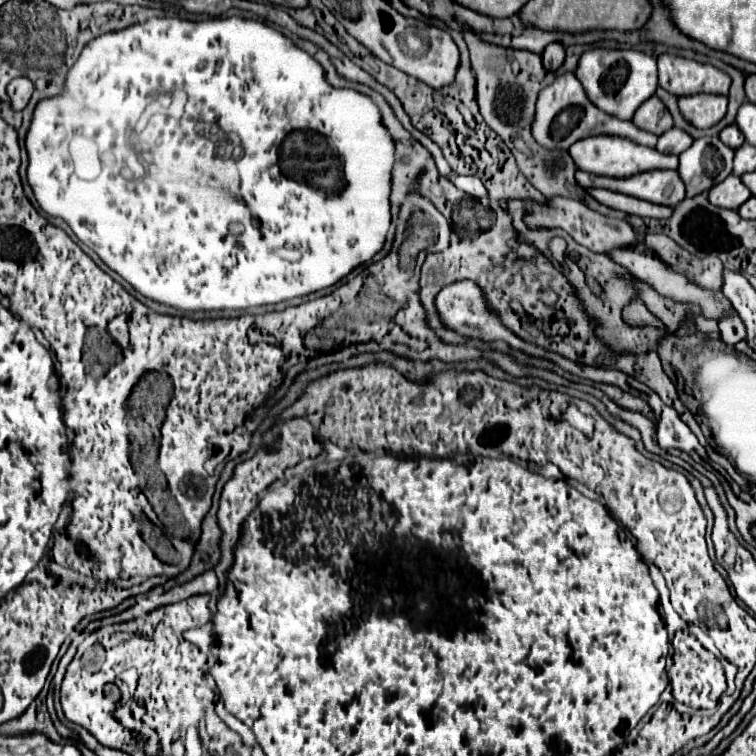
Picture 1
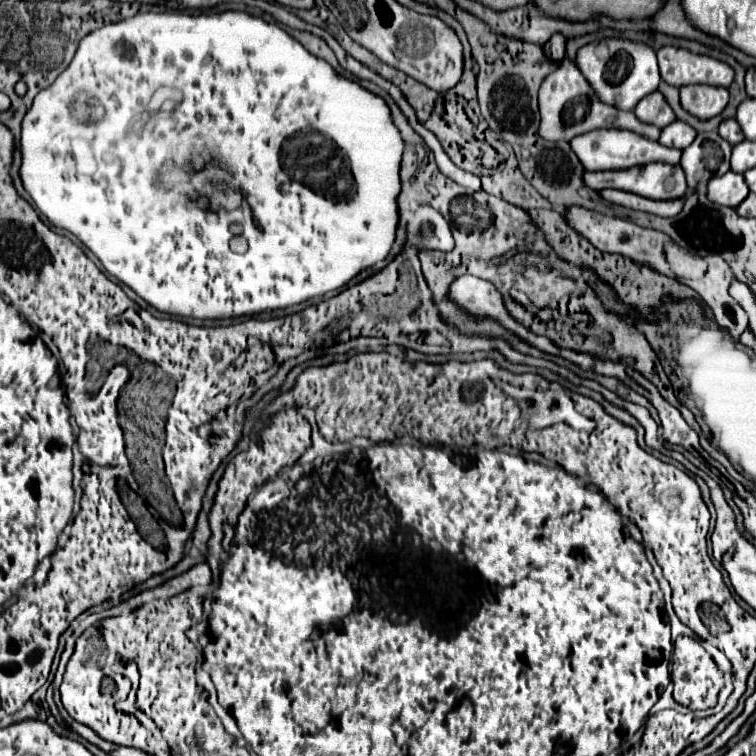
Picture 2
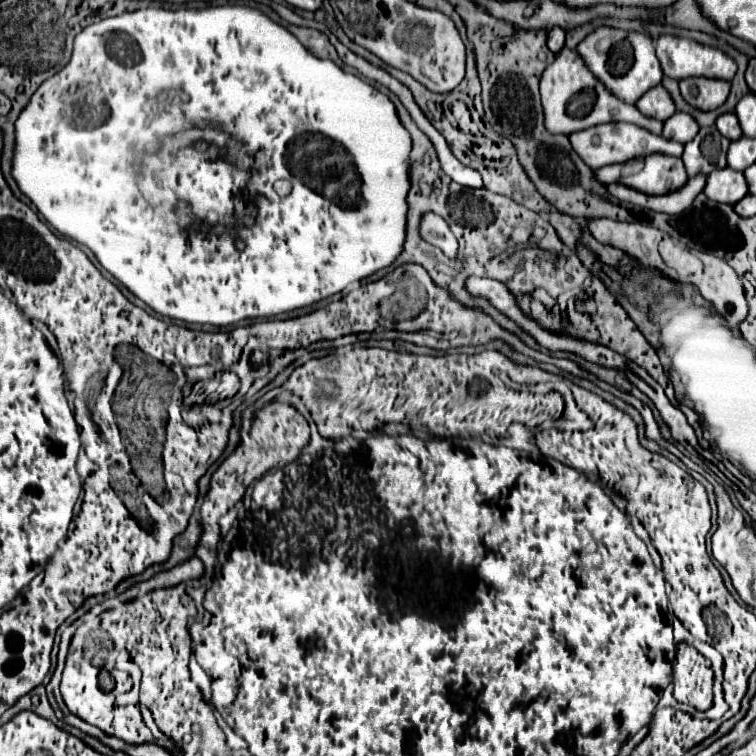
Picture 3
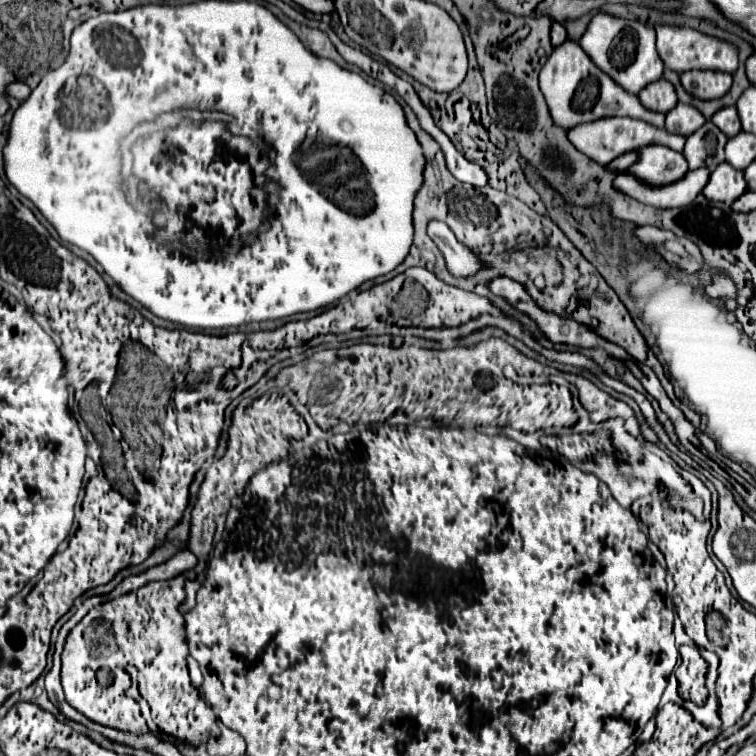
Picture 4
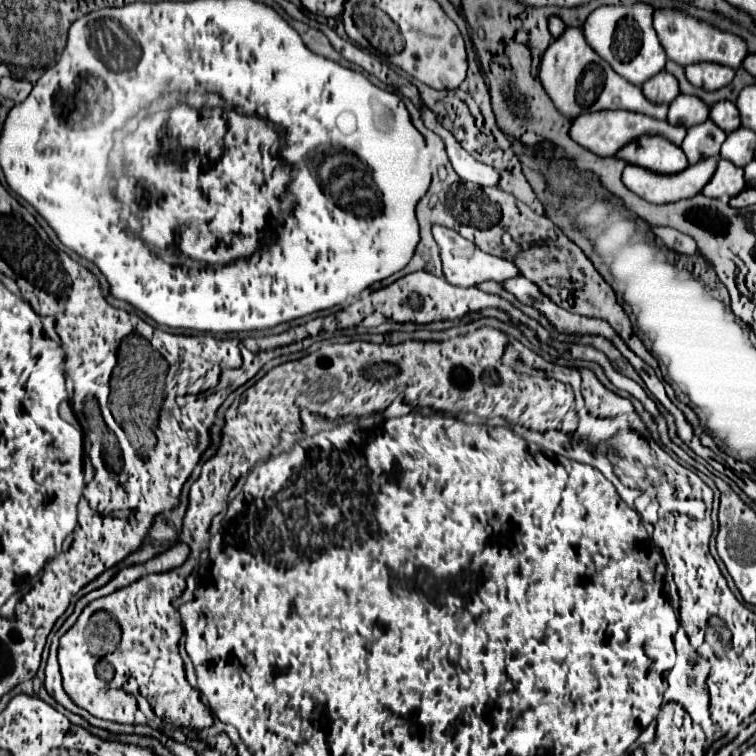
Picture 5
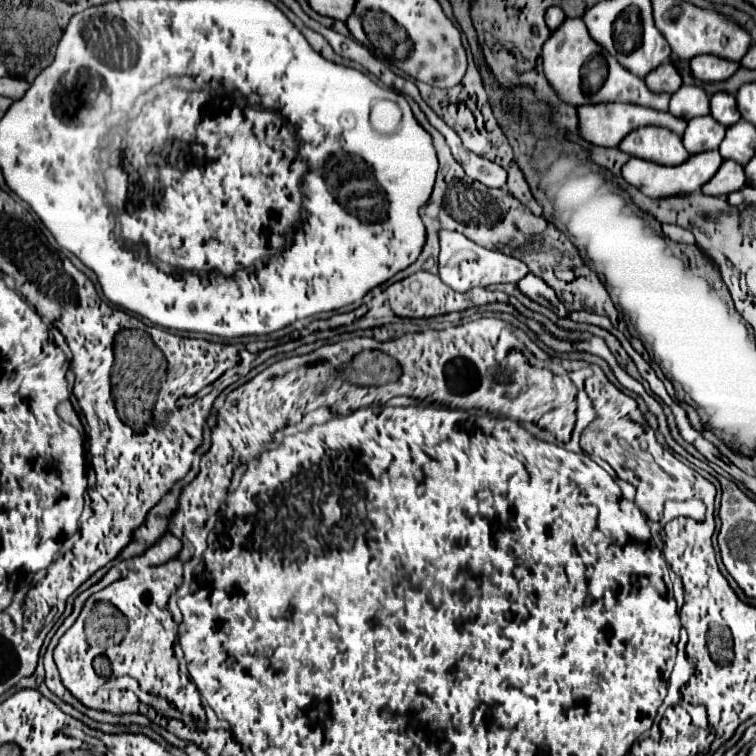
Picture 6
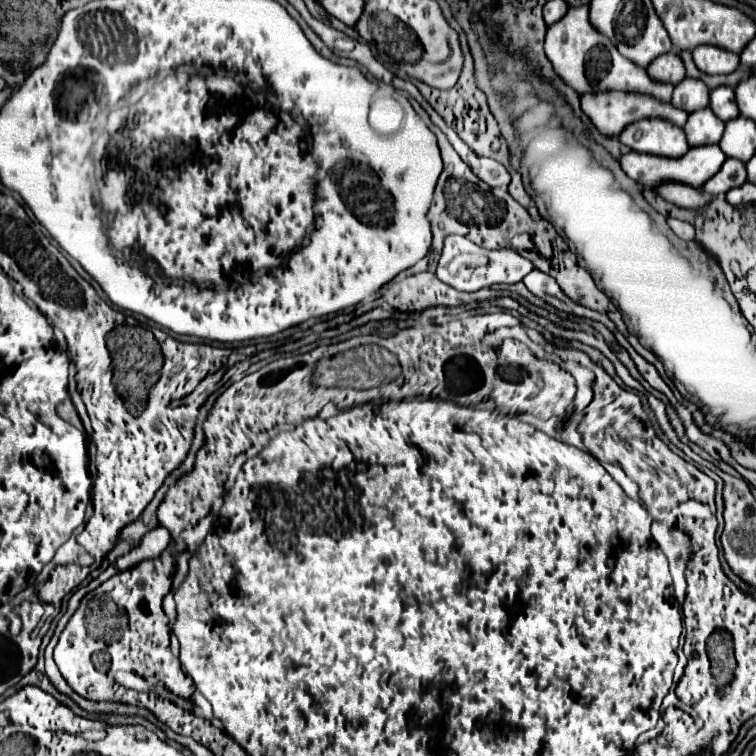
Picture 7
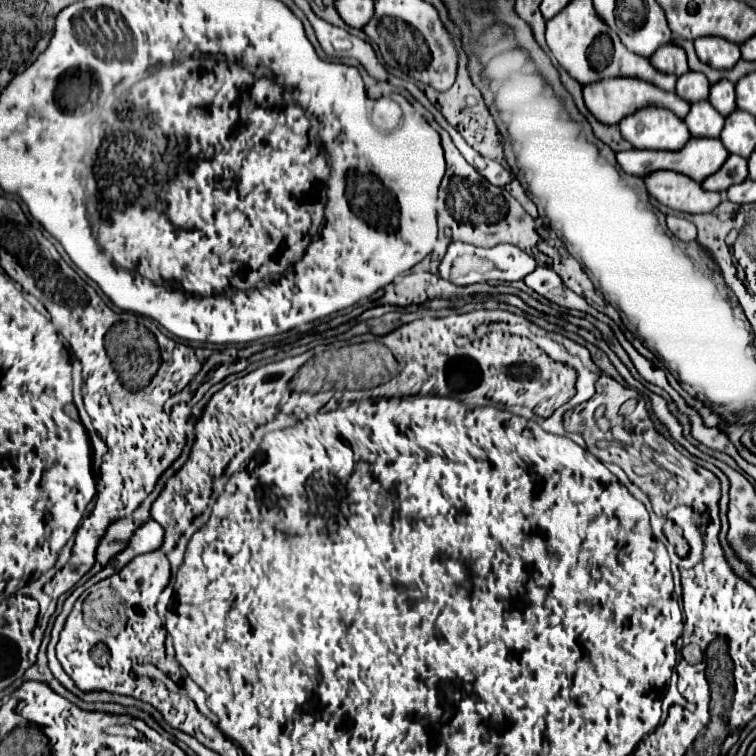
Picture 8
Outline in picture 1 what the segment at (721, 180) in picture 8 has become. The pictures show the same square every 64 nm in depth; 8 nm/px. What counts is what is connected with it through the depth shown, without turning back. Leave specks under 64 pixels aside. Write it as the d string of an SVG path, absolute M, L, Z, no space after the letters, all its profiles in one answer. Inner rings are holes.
M730 176L728 180L724 180L724 182L716 184L716 188L712 188L712 192L708 194L708 200L718 208L738 210L750 196L752 194L742 184L742 180L738 176Z

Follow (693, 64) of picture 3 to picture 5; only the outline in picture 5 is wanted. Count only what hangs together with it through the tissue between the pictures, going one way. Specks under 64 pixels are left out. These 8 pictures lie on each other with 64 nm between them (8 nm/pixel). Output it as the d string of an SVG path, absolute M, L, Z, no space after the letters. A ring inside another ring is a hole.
M658 10L654 12L654 30L658 32L658 40L668 56L668 60L674 60L680 66L690 66L698 62L714 62L730 68L740 68L740 62L746 56L746 44L742 38L720 32L696 18L690 18L676 10Z

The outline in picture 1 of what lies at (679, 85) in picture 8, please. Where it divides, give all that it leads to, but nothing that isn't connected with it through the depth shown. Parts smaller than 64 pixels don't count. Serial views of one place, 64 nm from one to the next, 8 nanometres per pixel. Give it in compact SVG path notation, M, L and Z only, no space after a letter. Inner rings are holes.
M670 128L668 132L664 132L664 136L658 138L658 144L656 144L656 150L658 152L664 152L664 154L682 154L688 146L692 144L692 138L678 130L678 128Z

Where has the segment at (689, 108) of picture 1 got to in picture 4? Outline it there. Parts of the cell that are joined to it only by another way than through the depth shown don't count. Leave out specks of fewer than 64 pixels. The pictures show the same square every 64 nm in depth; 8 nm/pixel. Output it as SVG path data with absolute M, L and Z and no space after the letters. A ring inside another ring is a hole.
M684 72L680 82L688 94L700 100L716 100L722 98L730 86L732 76L726 72Z

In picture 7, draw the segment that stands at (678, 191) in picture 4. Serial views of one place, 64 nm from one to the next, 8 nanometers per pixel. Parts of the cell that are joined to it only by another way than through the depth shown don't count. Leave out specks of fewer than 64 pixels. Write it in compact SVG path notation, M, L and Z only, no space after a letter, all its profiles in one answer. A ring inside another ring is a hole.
M700 146L700 148L690 148L686 156L682 156L680 160L668 160L668 158L660 158L660 156L644 156L644 154L636 154L630 152L626 156L622 156L620 166L626 172L628 178L632 178L634 182L638 182L642 188L658 188L664 182L680 182L686 186L692 186L696 190L702 190L704 182L710 180L718 168L724 164L726 156L724 152L720 152L720 146Z

